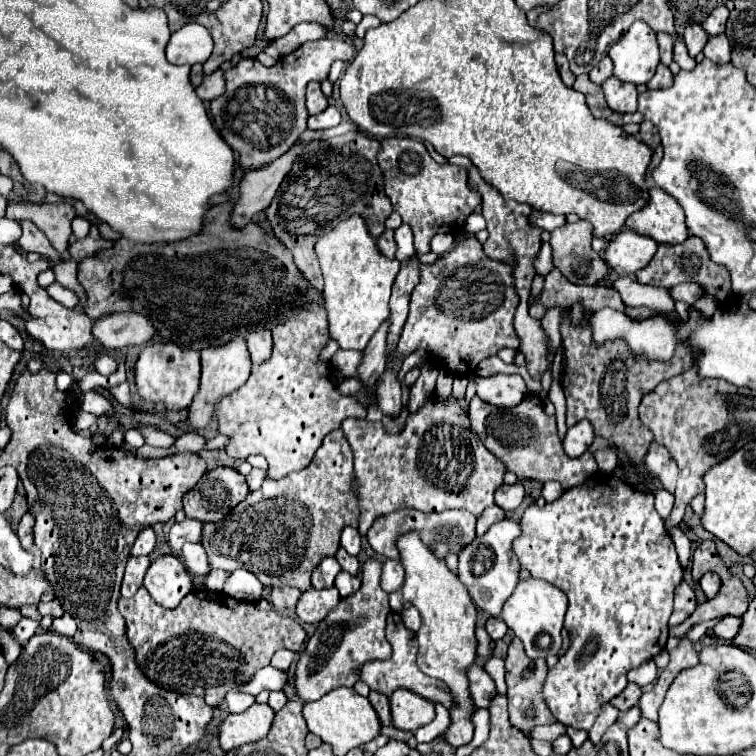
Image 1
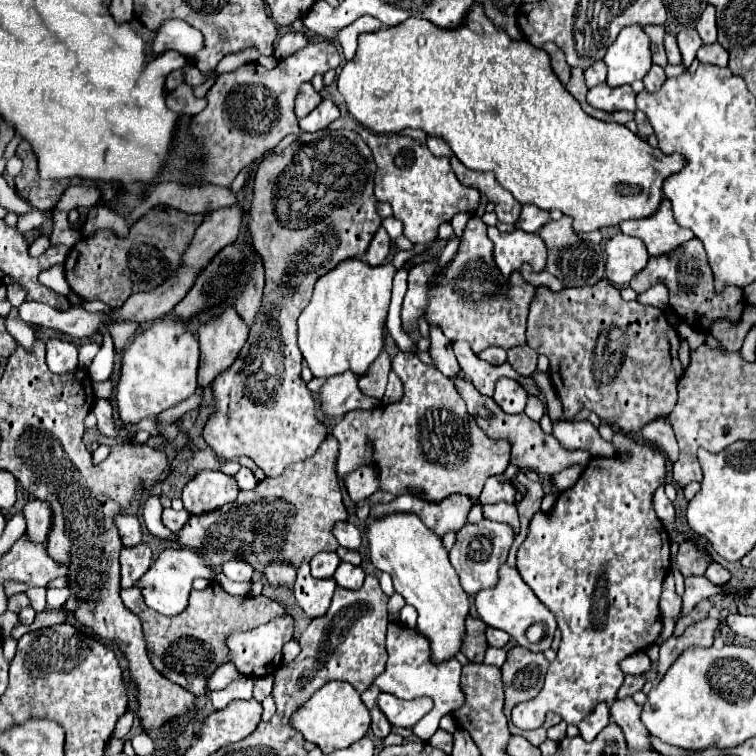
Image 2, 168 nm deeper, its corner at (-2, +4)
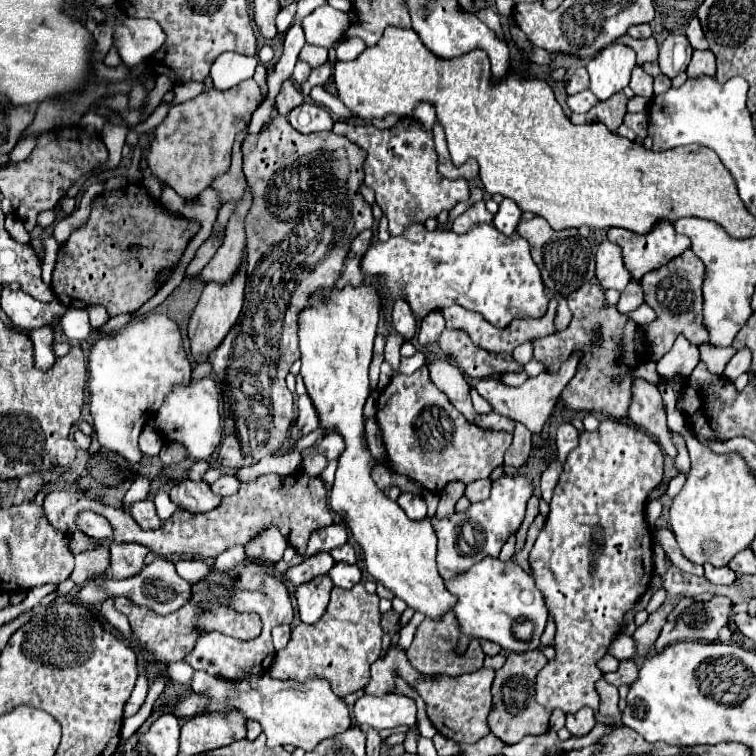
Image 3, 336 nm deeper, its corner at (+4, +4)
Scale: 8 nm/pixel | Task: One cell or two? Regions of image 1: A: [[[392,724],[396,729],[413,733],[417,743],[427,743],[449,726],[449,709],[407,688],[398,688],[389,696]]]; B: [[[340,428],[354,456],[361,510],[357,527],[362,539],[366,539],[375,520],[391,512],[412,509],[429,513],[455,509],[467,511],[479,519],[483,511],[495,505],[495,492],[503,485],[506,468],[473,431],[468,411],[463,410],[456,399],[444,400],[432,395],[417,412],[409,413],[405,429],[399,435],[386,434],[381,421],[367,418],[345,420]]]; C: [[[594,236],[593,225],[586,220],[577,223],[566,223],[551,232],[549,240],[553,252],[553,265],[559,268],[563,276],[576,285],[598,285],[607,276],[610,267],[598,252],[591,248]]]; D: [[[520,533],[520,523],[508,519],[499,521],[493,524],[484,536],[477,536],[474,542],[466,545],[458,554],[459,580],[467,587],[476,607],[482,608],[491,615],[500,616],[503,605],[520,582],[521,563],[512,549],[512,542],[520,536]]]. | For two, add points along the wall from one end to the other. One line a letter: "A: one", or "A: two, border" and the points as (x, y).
A: two, border (434, 703), (434, 718), (429, 723), (422, 725), (413, 734)
B: one
C: one
D: one

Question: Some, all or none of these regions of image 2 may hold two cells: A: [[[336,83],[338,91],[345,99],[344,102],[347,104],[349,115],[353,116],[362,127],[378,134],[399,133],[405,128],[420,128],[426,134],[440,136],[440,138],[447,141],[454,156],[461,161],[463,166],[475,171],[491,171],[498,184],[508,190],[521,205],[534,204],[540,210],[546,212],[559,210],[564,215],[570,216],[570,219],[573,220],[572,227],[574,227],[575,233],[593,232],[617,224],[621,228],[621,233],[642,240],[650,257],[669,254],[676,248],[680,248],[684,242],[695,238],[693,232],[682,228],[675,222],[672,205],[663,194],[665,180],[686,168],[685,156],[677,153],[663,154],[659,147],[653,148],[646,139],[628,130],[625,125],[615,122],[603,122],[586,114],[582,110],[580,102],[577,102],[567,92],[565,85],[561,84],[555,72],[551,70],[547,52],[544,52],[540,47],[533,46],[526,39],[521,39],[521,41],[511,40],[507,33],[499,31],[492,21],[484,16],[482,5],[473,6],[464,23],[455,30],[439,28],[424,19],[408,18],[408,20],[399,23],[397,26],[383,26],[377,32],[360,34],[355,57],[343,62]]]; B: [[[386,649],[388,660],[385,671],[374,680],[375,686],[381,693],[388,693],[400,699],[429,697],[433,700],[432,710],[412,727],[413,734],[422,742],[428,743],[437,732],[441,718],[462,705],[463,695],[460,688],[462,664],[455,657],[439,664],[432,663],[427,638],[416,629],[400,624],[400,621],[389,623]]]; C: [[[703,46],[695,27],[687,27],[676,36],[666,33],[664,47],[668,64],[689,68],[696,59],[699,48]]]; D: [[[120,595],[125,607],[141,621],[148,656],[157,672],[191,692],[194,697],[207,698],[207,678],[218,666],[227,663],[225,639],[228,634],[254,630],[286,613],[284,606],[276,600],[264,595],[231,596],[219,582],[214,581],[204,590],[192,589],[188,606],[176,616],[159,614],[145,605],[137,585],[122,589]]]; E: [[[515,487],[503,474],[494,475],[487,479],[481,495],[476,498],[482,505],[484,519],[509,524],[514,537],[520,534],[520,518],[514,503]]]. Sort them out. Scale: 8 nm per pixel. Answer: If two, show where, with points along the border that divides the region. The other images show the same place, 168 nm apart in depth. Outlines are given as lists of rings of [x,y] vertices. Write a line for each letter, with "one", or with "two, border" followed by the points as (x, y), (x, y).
A: two, border (663, 196), (658, 208), (651, 215), (644, 218), (627, 219), (617, 224)
B: one
C: two, border (676, 36), (676, 45), (681, 58), (680, 64)
D: one
E: two, border (513, 503), (497, 501), (495, 503), (481, 504)

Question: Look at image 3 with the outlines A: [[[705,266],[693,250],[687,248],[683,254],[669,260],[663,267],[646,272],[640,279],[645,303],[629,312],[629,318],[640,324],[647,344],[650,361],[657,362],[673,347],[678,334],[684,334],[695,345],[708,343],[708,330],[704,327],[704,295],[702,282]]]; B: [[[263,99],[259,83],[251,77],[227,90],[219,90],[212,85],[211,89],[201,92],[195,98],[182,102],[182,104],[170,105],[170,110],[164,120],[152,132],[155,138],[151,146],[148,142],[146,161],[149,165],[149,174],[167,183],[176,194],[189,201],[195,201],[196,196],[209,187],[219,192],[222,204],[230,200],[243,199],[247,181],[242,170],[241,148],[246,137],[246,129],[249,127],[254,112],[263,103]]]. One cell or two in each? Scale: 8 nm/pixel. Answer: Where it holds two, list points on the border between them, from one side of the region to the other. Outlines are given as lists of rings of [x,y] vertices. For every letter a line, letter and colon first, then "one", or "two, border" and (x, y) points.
A: two, border (645, 303), (655, 313), (655, 317), (652, 321), (641, 326)
B: two, border (245, 131), (242, 130), (234, 139), (229, 168), (219, 175), (210, 184), (211, 186)

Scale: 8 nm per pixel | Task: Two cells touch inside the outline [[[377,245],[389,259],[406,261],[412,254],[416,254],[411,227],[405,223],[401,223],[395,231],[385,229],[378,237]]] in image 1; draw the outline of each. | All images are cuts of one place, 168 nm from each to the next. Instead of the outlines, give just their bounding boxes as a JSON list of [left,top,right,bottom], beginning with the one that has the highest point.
[[394,223,416,261],[377,229,397,259]]

